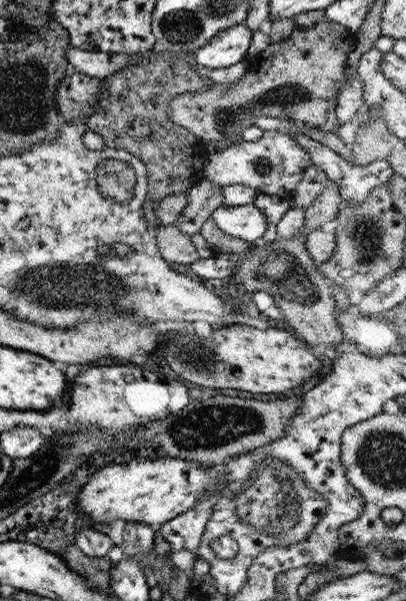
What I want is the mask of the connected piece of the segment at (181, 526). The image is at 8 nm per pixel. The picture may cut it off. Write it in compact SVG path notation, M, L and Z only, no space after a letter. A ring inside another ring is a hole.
M205 498L194 503L194 506L173 519L161 524L161 533L169 542L171 552L189 550L196 554L200 537L205 531L212 514L212 505Z

